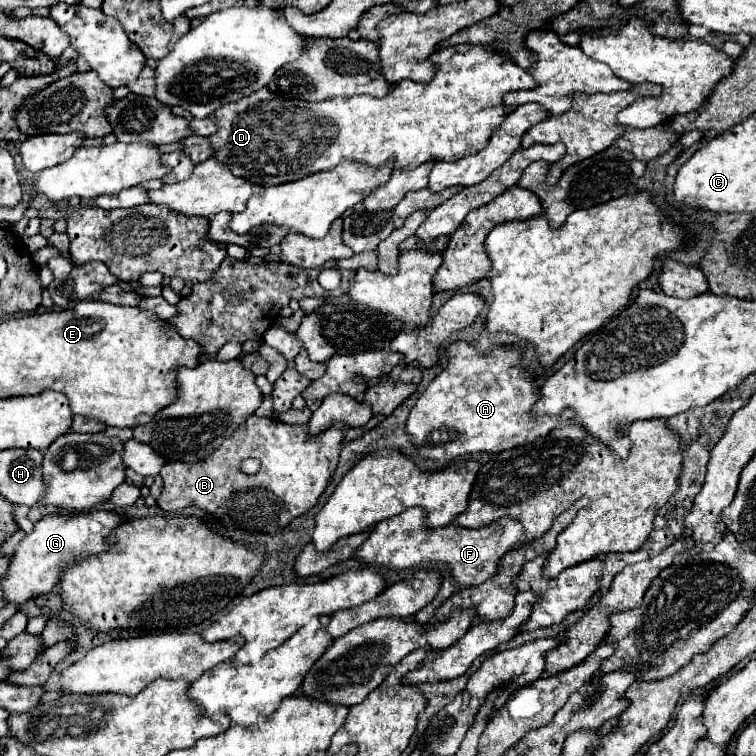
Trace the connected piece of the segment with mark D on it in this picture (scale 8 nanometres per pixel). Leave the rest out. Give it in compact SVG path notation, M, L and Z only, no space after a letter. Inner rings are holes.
M449 46L433 54L431 60L439 66L439 72L429 84L403 80L385 98L363 94L349 98L331 98L325 102L303 102L289 96L279 98L275 92L263 88L241 98L239 102L229 102L211 114L211 118L219 126L219 130L209 136L213 148L217 150L215 158L219 162L225 162L235 176L247 178L249 182L261 186L277 186L321 170L331 170L341 162L341 158L361 160L369 166L381 166L389 158L393 158L395 168L401 170L411 170L431 158L453 162L463 158L465 154L475 154L479 152L479 148L485 148L493 130L501 126L507 114L515 110L515 106L503 104L505 94L537 86L527 70L515 66L515 62L507 58L507 54L501 54L493 46Z

